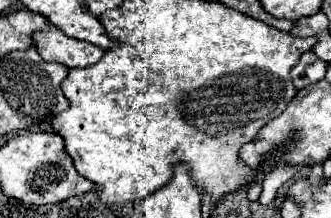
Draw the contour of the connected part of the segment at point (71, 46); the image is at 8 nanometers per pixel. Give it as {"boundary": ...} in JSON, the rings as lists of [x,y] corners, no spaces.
{"boundary":[[[48,26],[46,30],[34,32],[32,40],[44,60],[58,62],[68,68],[92,66],[104,54],[104,50],[96,48],[94,44],[88,44],[88,42],[82,42],[76,38],[68,38],[56,26]]]}

